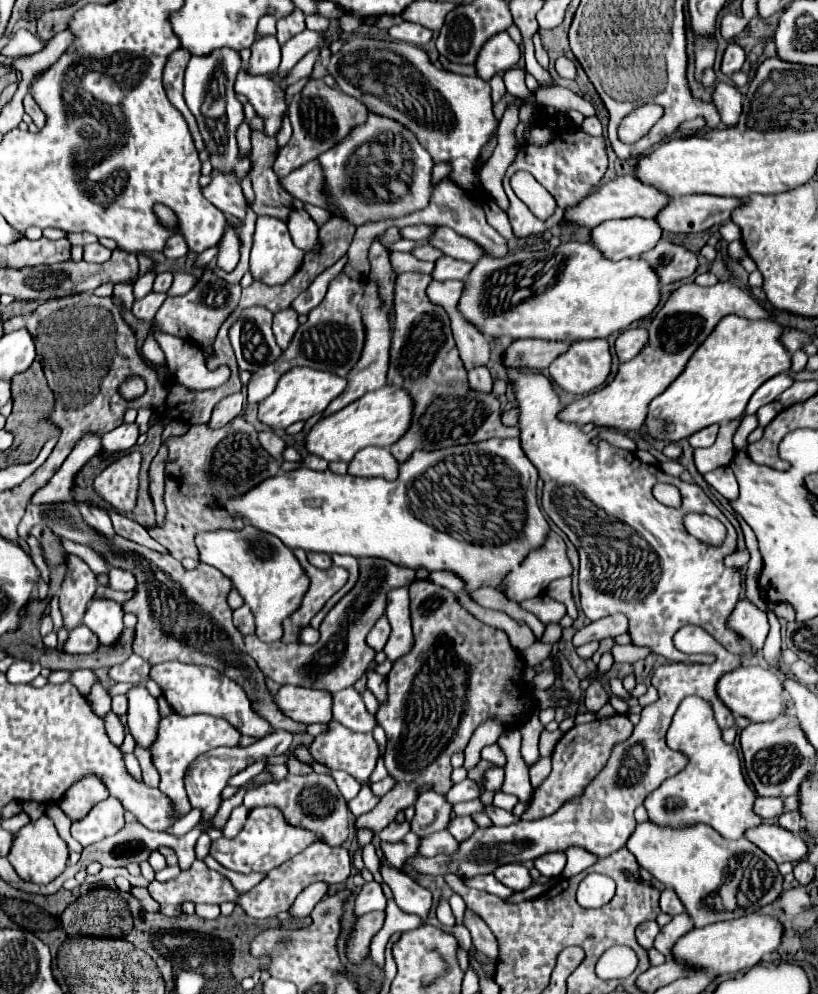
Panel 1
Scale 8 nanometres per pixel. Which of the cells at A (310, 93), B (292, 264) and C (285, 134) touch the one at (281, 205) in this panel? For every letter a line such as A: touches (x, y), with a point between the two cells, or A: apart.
A: touches (273, 168)
B: touches (273, 217)
C: touches (276, 143)

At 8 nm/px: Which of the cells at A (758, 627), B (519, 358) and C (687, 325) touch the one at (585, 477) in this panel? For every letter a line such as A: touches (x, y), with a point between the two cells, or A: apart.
A: touches (736, 631)
B: touches (523, 367)
C: touches (568, 421)

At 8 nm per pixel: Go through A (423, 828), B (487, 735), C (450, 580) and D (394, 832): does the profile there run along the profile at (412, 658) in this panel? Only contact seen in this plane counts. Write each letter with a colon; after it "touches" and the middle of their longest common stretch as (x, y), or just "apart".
A: touches (437, 792)
B: touches (479, 726)
C: touches (441, 585)
D: touches (387, 826)

